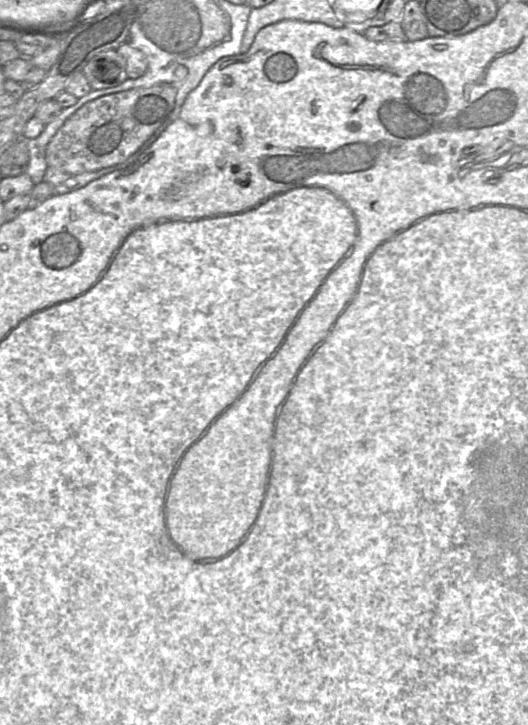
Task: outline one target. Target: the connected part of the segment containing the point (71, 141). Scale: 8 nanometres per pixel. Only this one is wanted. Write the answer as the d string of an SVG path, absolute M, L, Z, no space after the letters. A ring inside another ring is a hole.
M168 84L133 88L108 94L90 101L72 114L58 129L46 147L48 167L54 167L69 174L82 174L127 162L144 149L144 144L158 127L169 117L175 106L176 91Z

